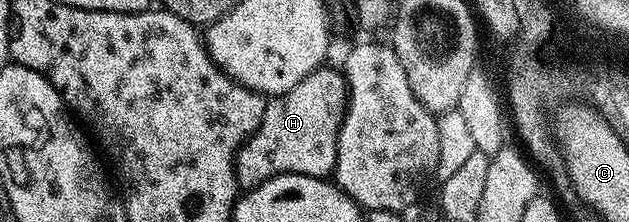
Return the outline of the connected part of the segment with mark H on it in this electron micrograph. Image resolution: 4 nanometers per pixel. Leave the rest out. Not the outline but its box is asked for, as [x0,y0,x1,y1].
[237,69,347,188]

